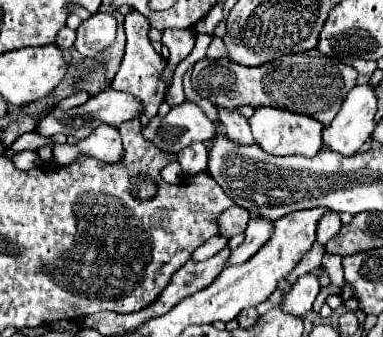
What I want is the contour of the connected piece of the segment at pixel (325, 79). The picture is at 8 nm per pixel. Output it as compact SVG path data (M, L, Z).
M319 49L287 55L259 67L243 67L227 59L203 59L195 63L191 75L193 89L213 105L223 105L225 109L237 109L243 105L269 105L291 113L309 115L323 125L333 121L343 97L347 97L347 93L355 87L355 79L357 71L351 65L331 61L331 57L319 53Z

